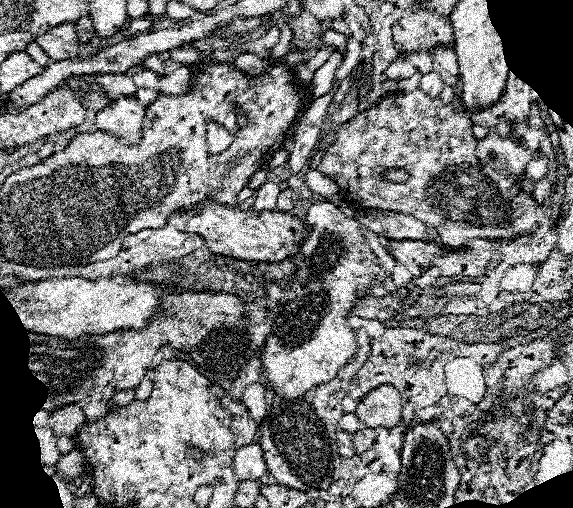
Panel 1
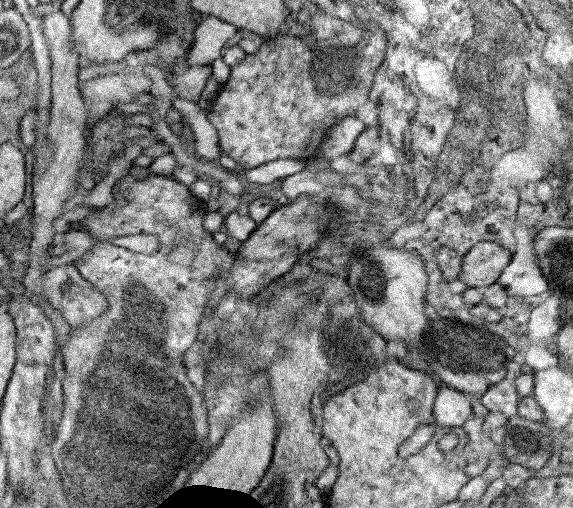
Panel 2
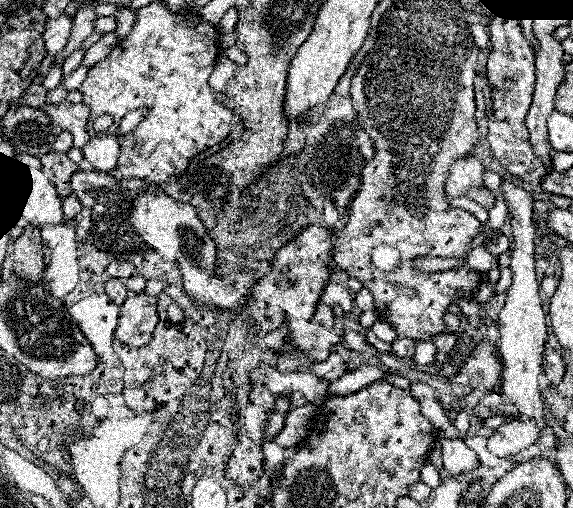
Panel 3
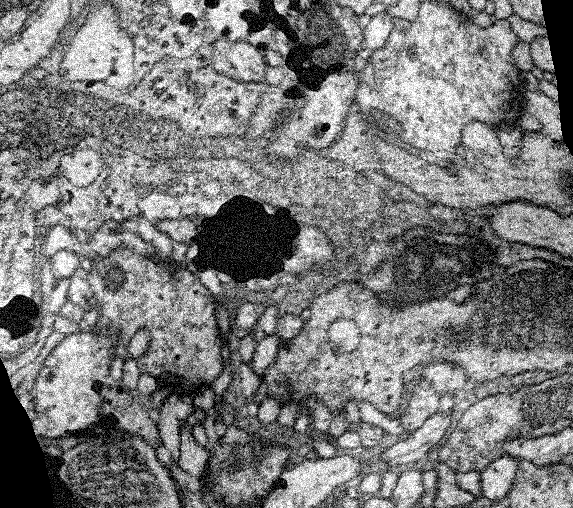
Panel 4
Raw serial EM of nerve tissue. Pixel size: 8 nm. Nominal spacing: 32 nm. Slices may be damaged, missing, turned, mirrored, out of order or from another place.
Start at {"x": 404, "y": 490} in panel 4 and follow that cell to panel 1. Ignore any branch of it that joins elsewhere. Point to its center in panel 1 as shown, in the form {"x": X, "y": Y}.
{"x": 106, "y": 5}

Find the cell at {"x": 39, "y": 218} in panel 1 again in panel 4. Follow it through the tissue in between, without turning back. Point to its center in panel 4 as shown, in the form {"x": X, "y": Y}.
{"x": 532, "y": 315}

